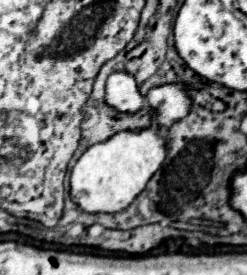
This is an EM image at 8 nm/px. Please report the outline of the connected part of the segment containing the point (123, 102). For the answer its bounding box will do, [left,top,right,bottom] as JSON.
[106,70,144,112]

